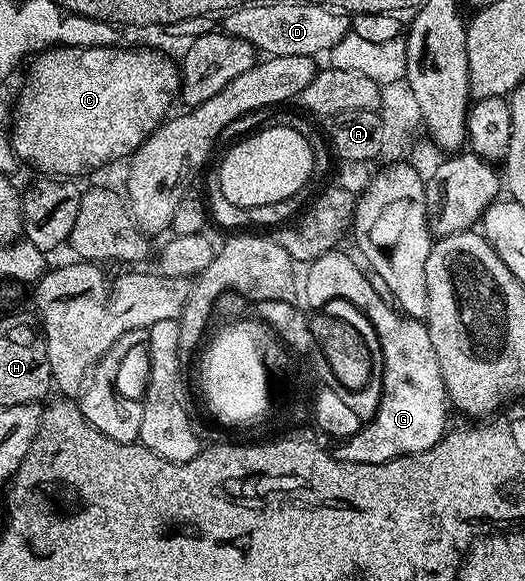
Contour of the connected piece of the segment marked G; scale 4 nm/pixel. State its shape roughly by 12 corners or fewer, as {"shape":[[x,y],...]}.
{"shape":[[339,252],[306,266],[316,303],[340,297],[381,343],[374,417],[337,461],[424,453],[449,425],[433,339]]}

